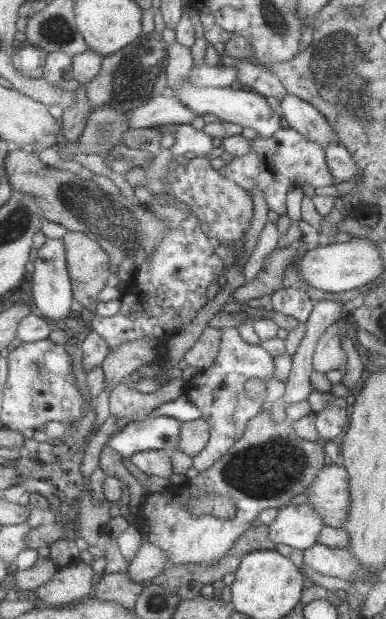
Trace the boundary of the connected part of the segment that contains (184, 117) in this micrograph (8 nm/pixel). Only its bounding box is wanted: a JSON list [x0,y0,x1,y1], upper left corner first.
[127,94,197,129]

